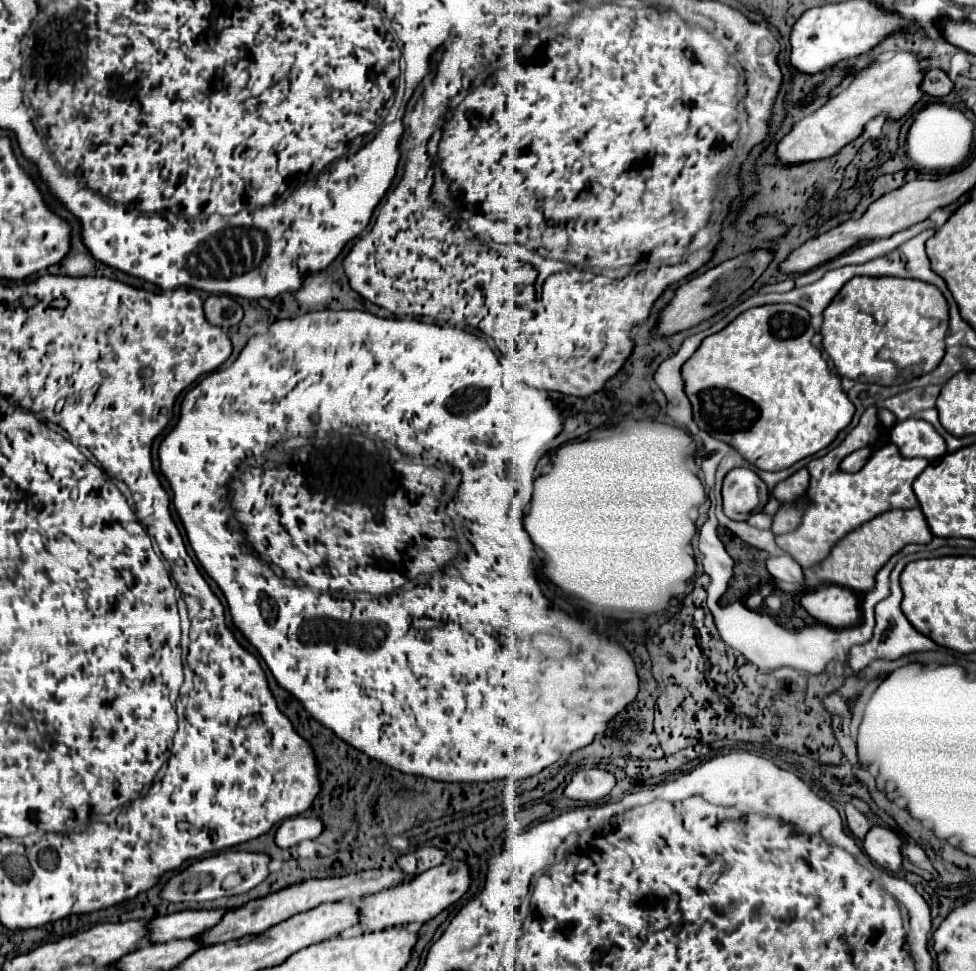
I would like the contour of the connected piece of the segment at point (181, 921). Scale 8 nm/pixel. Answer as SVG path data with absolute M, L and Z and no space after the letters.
M227 908L215 910L183 910L169 916L159 916L149 922L151 926L151 942L169 942L175 938L193 938L203 934L205 930L217 926L221 918L227 914Z

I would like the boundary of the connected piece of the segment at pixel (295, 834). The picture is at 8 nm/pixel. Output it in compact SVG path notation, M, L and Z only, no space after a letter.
M295 816L285 820L275 834L275 842L279 848L297 846L301 840L315 840L325 830L325 824L319 818Z

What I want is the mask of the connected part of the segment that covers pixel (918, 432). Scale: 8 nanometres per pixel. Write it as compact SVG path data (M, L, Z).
M909 418L905 422L897 422L889 430L889 440L899 446L905 458L927 458L937 460L947 454L945 440L935 432L935 428L917 418Z

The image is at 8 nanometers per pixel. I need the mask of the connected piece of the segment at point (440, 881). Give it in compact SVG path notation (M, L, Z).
M445 860L441 866L427 870L415 876L411 882L399 884L395 888L383 890L375 896L367 896L361 900L361 926L363 930L383 930L389 926L405 926L405 924L425 924L435 918L439 912L455 904L471 886L471 868L463 860Z

